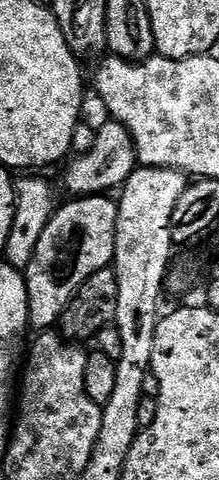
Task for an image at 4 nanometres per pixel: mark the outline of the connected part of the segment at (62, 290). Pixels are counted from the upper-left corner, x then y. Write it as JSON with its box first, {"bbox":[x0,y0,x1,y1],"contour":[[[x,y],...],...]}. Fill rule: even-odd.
{"bbox":[23,195,117,330],"contour":[[[103,195],[83,196],[70,199],[70,204],[63,203],[56,209],[47,222],[38,246],[35,247],[31,262],[23,271],[27,294],[29,295],[29,328],[49,330],[60,321],[61,316],[72,302],[73,296],[99,270],[110,267],[115,254],[115,234],[117,233],[117,202],[108,201]]]}

